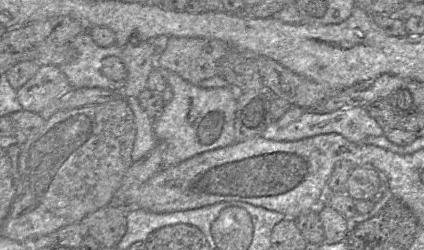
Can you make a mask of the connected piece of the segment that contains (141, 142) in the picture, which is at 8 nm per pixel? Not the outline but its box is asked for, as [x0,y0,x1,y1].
[125,97,158,162]

